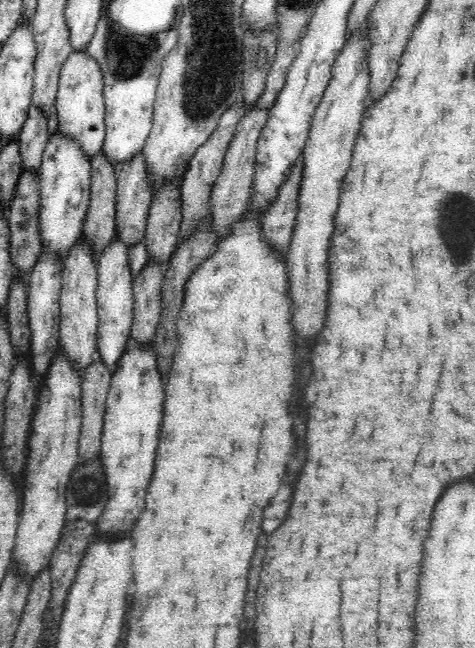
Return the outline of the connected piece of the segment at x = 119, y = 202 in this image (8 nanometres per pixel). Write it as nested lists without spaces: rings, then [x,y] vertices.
[[[143,150],[136,154],[132,161],[127,165],[123,165],[117,172],[117,187],[116,187],[116,237],[125,242],[127,248],[136,246],[138,242],[142,242],[147,229],[147,220],[151,203],[153,202],[153,193],[151,185],[148,185],[147,166],[143,157]]]

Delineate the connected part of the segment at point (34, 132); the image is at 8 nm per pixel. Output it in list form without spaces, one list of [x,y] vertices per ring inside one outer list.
[[[30,102],[28,118],[26,118],[27,122],[19,137],[21,170],[34,172],[34,170],[41,168],[42,154],[50,140],[47,120],[48,118],[45,118],[45,114],[32,106],[32,102]]]

